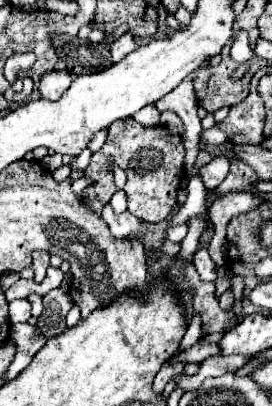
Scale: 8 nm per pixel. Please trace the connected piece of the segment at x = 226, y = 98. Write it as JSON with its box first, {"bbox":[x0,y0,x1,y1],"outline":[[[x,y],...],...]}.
{"bbox":[194,52,256,112],"outline":[[[222,52],[222,62],[218,66],[206,66],[196,72],[194,76],[194,94],[198,98],[198,104],[206,108],[208,112],[216,112],[222,106],[236,106],[240,104],[248,92],[250,92],[250,78],[256,72],[256,68],[250,70],[242,80],[232,82],[230,72],[236,68],[236,64],[230,58],[230,52]]]}

